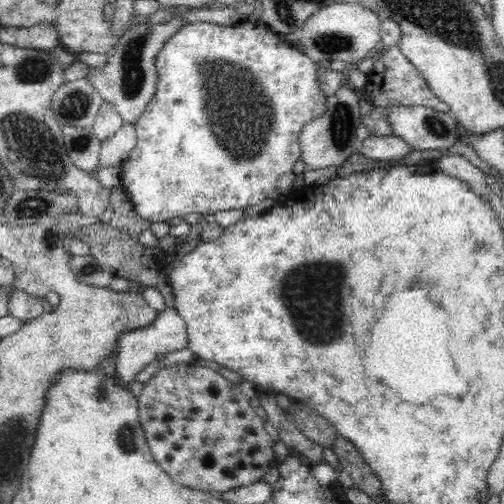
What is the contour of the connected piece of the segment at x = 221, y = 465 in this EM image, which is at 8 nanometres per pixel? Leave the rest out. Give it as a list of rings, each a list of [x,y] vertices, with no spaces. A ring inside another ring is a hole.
[[[198,358],[193,360],[178,360],[178,364],[166,364],[160,371],[154,372],[153,377],[145,383],[138,399],[139,404],[139,423],[145,432],[147,443],[152,451],[153,457],[162,469],[165,470],[176,486],[182,486],[184,489],[202,491],[204,494],[211,494],[215,497],[221,497],[228,491],[238,490],[244,486],[252,486],[256,482],[262,482],[265,474],[276,466],[275,452],[273,451],[274,440],[264,429],[264,419],[258,416],[257,412],[250,407],[250,400],[238,389],[226,380],[214,368],[207,368],[206,364],[198,364]]]

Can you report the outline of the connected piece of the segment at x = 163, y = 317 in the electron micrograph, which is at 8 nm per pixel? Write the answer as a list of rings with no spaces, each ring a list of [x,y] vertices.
[[[166,306],[163,311],[157,314],[154,322],[150,322],[148,326],[130,328],[130,330],[126,330],[126,332],[122,332],[122,335],[118,336],[116,348],[117,376],[123,382],[130,382],[154,358],[162,357],[166,353],[174,353],[176,350],[182,350],[182,348],[186,348],[187,346],[188,337],[184,319],[178,314],[175,307]]]

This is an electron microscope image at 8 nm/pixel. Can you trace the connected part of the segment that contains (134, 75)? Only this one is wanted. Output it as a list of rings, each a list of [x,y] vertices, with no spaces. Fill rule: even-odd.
[[[176,20],[168,24],[156,24],[148,34],[146,34],[146,26],[134,28],[126,32],[118,41],[116,52],[109,56],[110,62],[100,68],[102,72],[99,76],[101,77],[96,77],[96,75],[92,77],[92,73],[96,74],[97,70],[86,66],[88,73],[85,73],[82,78],[96,89],[103,101],[114,105],[123,123],[135,125],[142,112],[145,112],[146,104],[153,100],[154,90],[156,90],[154,86],[157,84],[155,58],[161,52],[166,40],[170,39],[176,30],[179,30]]]

